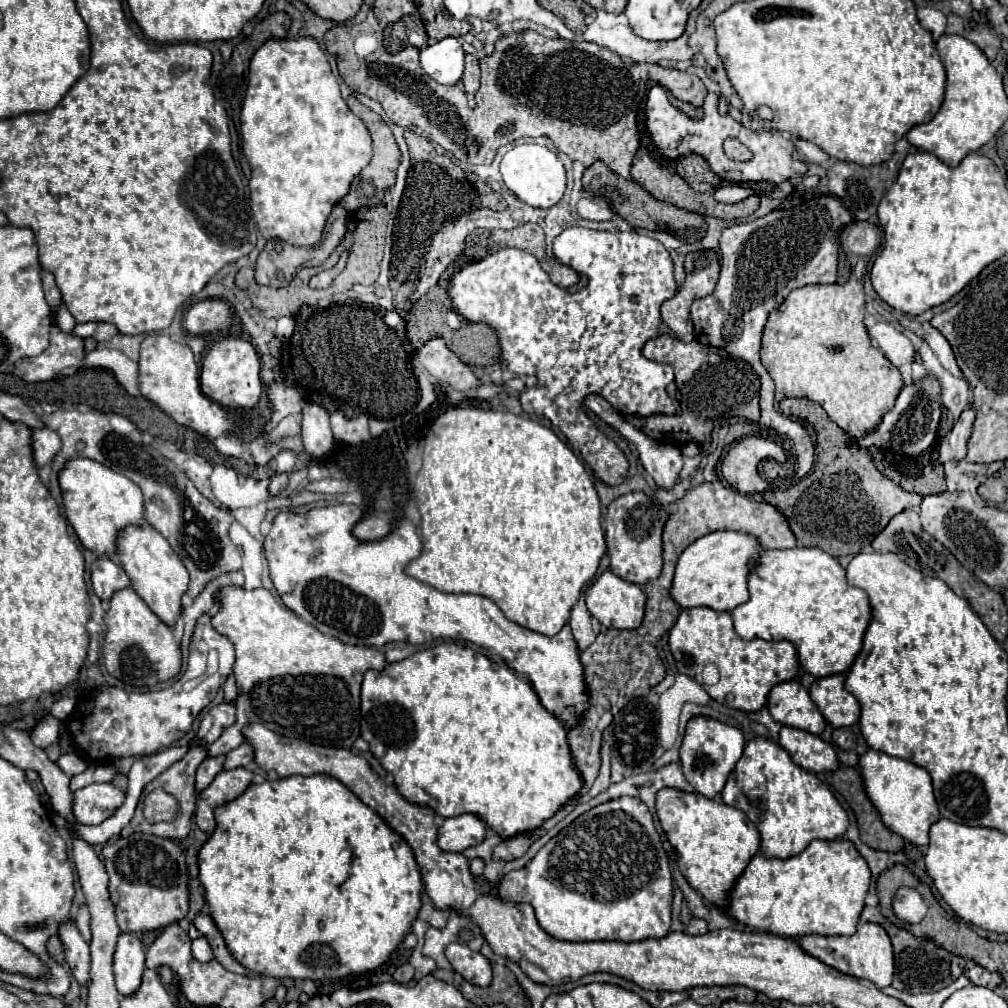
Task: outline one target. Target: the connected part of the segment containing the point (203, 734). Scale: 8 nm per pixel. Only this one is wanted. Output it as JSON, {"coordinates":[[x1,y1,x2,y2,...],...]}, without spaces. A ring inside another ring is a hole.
{"coordinates":[[222,702,214,708,210,708,210,712,204,716,200,730,196,734,196,738,190,744,212,744,226,728,230,728,236,722,236,708,228,702]]}

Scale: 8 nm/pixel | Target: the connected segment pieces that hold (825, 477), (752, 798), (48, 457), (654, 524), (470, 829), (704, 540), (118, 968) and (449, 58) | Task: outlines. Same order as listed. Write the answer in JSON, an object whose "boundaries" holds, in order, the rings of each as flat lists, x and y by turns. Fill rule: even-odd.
{"boundaries":[[[786,398,780,402,780,410,786,416,796,416,806,420,816,430,816,460,814,468,806,478,788,490,754,494,750,498,766,500,774,504,788,520,798,546,822,548,834,558,854,556,864,550,884,526,902,510,916,510,922,496,902,490,898,484,888,480,872,464,866,450,850,446,848,434,840,430,820,404,808,398]],[[764,736,752,738,746,744,742,758,722,790,722,800,742,810,756,824,762,838,760,852,766,858,792,858,812,840,834,840,844,836,848,828,848,816,830,788,816,774,794,764,780,744]],[[40,428,40,430,32,430,32,438,34,438,34,460,36,460,36,464,38,466,52,464,54,456,62,448,58,434,50,428]],[[630,492,612,500,604,520,610,570,616,576,638,586,656,580,662,570,662,532,666,522,666,508,656,498,650,498,644,492]],[[460,814,446,818,438,828,438,846,444,852,462,852,468,846,476,846,486,836,486,824,474,814]],[[718,530,710,532,696,542,692,542,676,564,676,576,670,588,672,598,682,608,696,608,706,606,712,610,726,610,732,612,736,606,744,604,748,596,748,576,752,566,758,564,764,548,760,542,744,532,734,530]],[[120,934,114,952,114,978,122,996,134,996,142,984,144,950,134,934]],[[444,38,420,50,422,70,438,84,452,86,464,74,464,50,458,38]]]}

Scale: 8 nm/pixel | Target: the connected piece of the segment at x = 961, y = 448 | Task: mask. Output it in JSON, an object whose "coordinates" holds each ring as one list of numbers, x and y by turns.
{"coordinates":[[974,408,962,412,962,416,956,420,952,432,948,434,950,450,952,450,952,460,960,462,966,458,968,452,968,440,972,436,972,424,974,424]]}

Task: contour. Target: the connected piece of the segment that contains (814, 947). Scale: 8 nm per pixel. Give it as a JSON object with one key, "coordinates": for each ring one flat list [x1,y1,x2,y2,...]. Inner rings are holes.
{"coordinates":[[866,922,866,924,858,924,858,932,852,936,820,936,820,934,808,934,802,938,796,938,800,948,818,958,820,962,836,968,838,972,850,974,854,978,864,978,870,980,872,984,876,984,878,988,886,988,892,984,892,974,894,974,894,954,892,954,892,944,890,938,886,934,886,930,878,924],[872,946,882,946,882,950,878,952,876,948,872,950]]}

